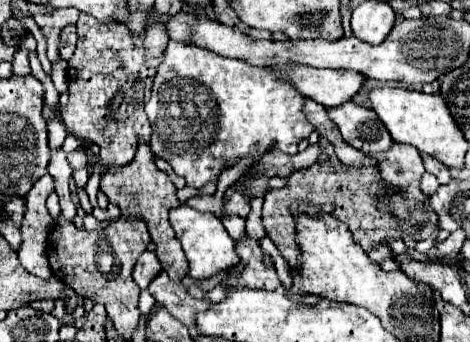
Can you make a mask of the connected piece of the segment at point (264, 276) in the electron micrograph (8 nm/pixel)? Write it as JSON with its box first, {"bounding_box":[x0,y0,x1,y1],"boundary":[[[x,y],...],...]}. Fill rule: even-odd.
{"bounding_box":[221,234,281,290],"boundary":[[[247,234],[237,240],[235,250],[239,254],[239,264],[229,268],[227,278],[221,282],[225,288],[257,288],[257,290],[277,290],[281,286],[275,266],[265,264],[265,252],[259,240]]]}

